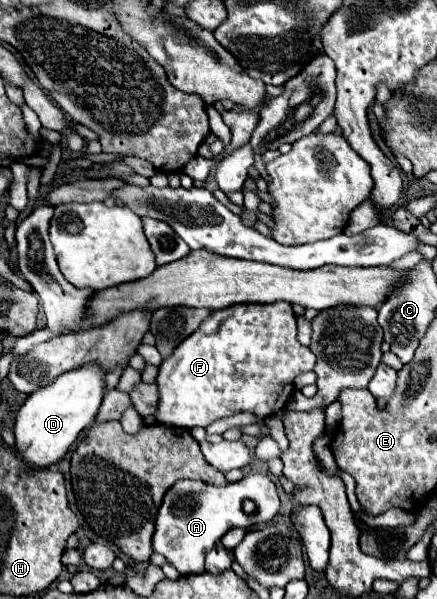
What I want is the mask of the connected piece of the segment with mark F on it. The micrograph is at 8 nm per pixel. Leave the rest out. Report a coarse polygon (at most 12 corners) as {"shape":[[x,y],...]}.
{"shape":[[286,301],[214,311],[162,361],[158,423],[286,407],[314,353]]}

